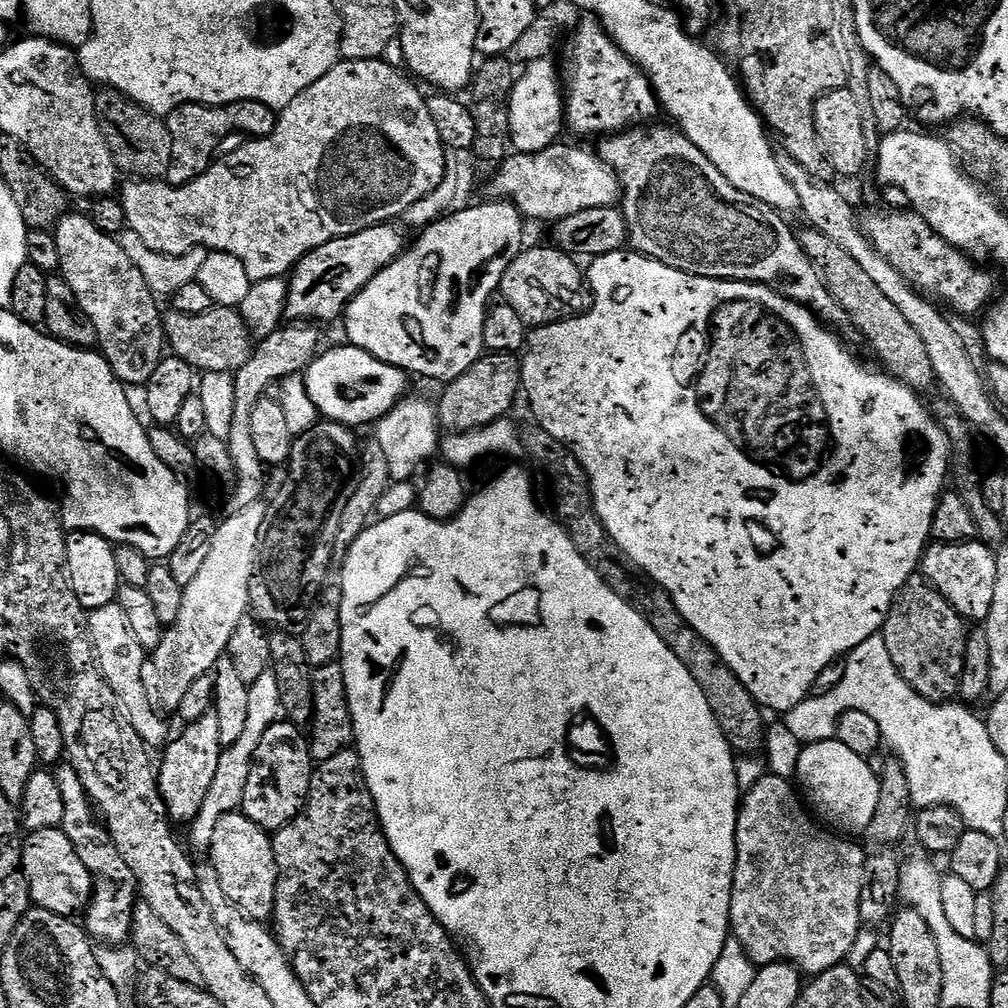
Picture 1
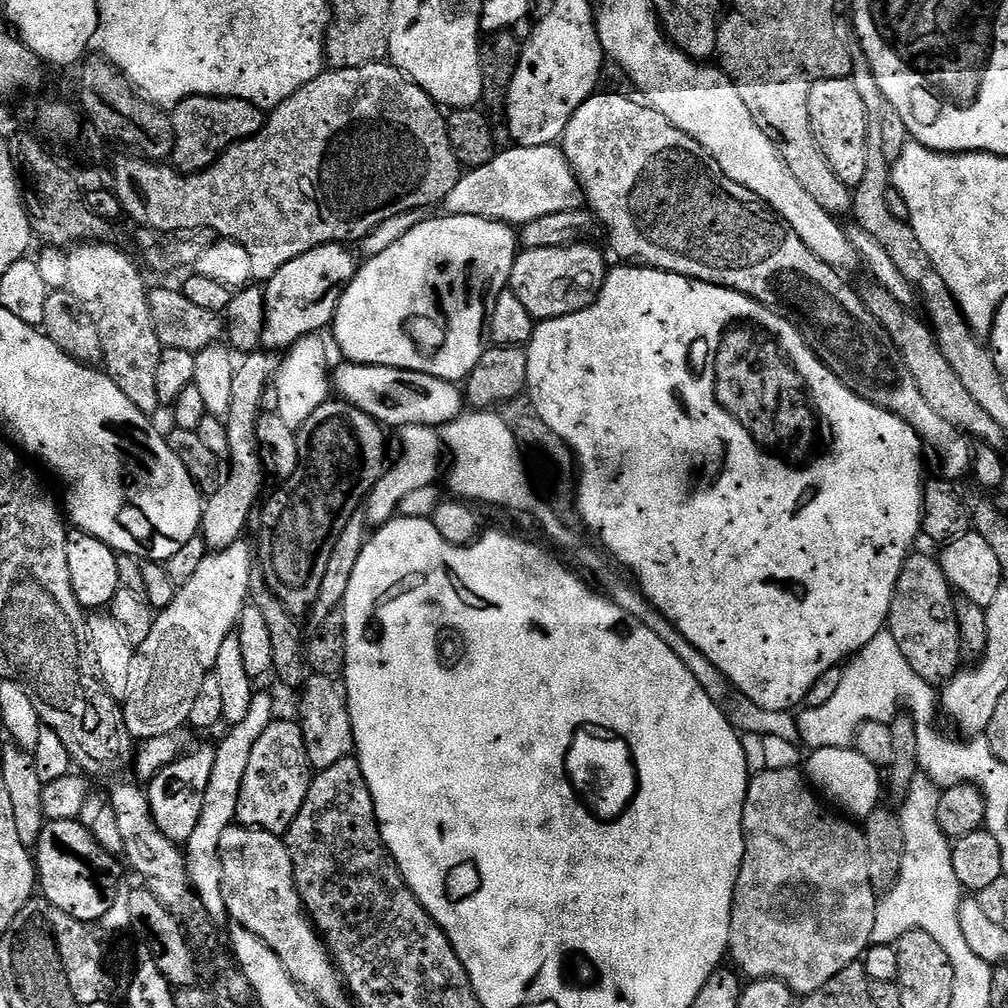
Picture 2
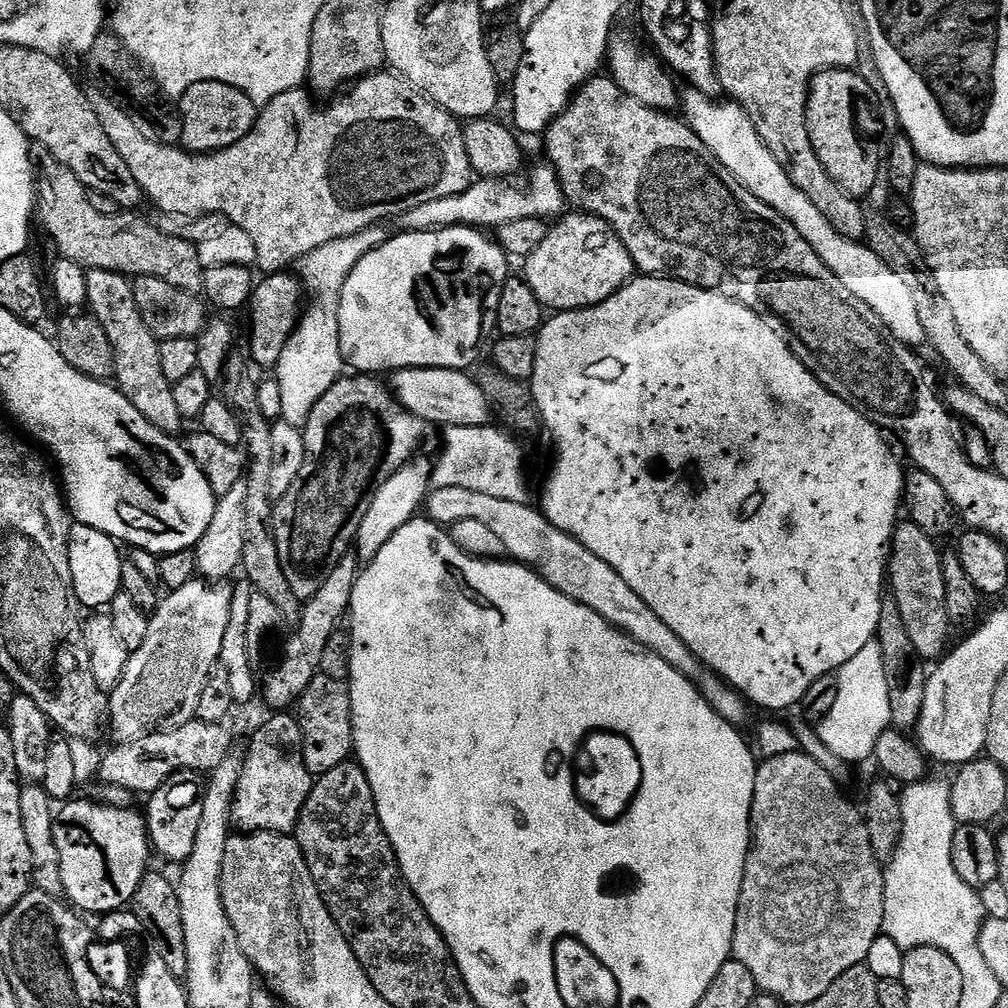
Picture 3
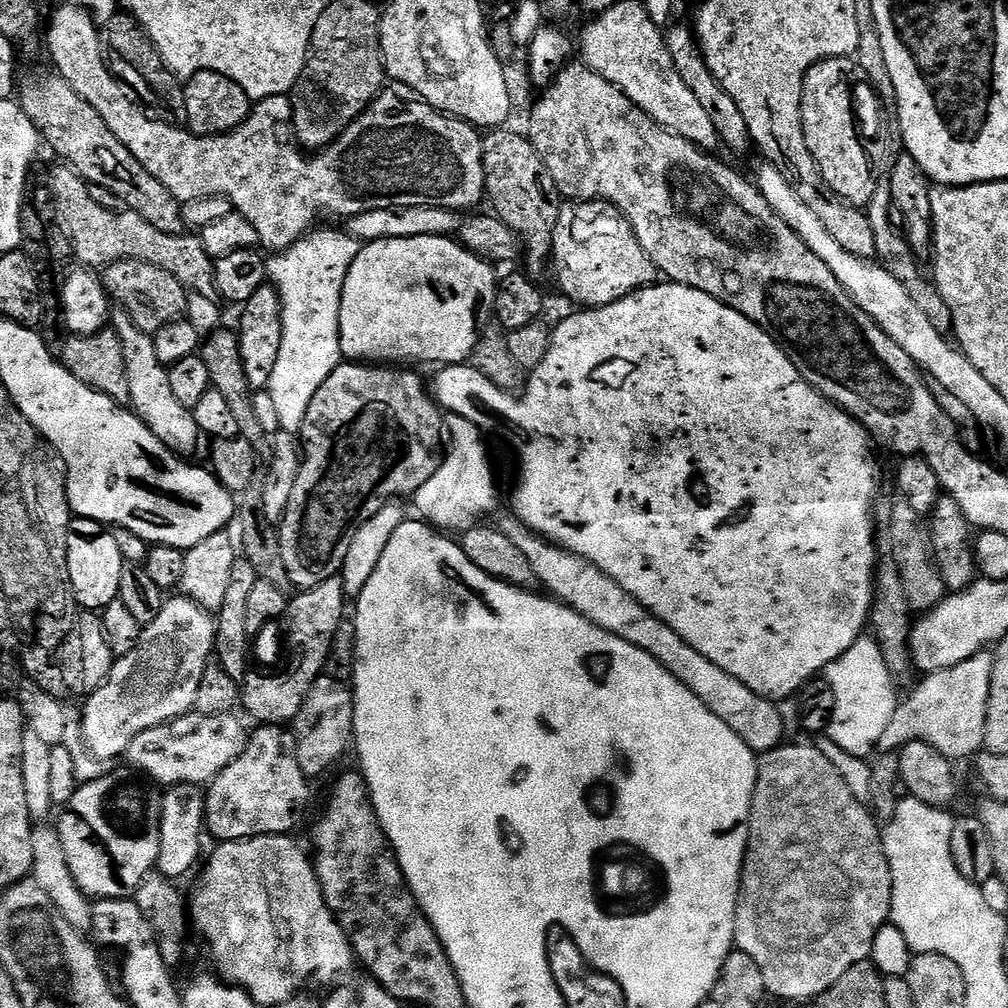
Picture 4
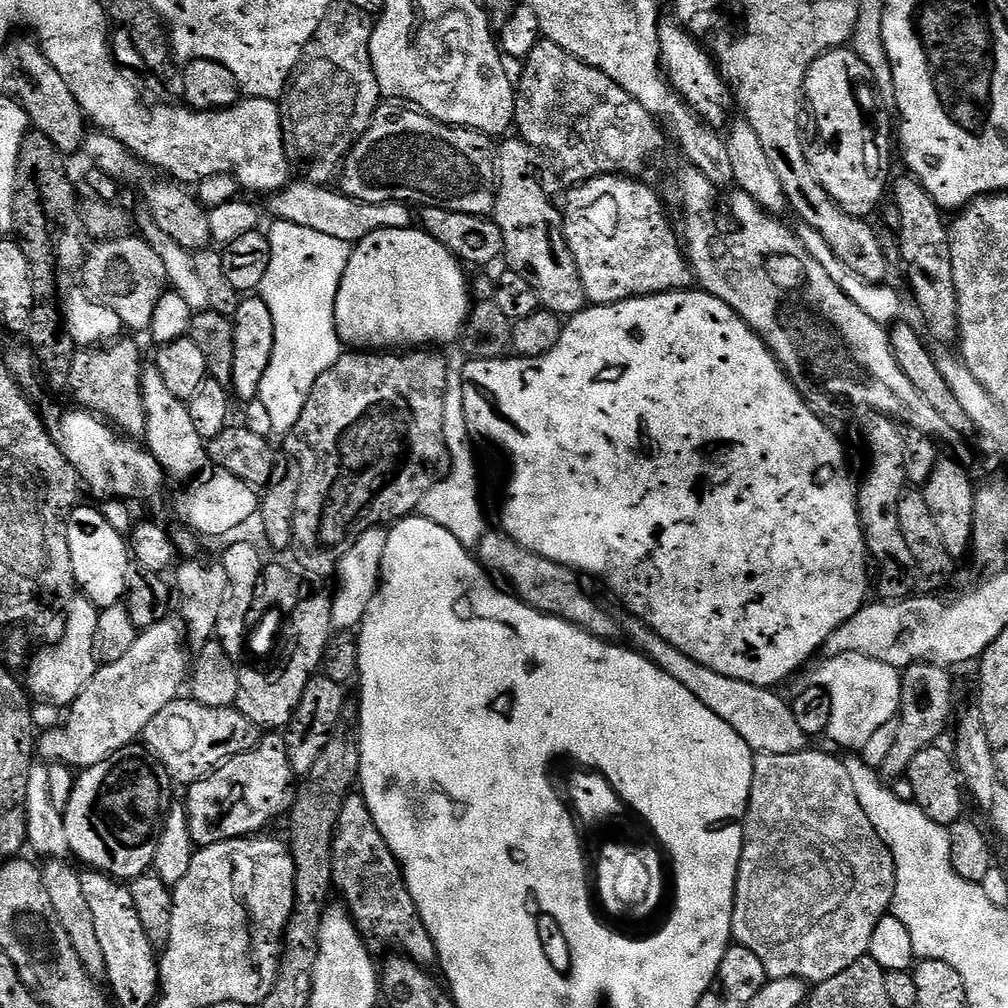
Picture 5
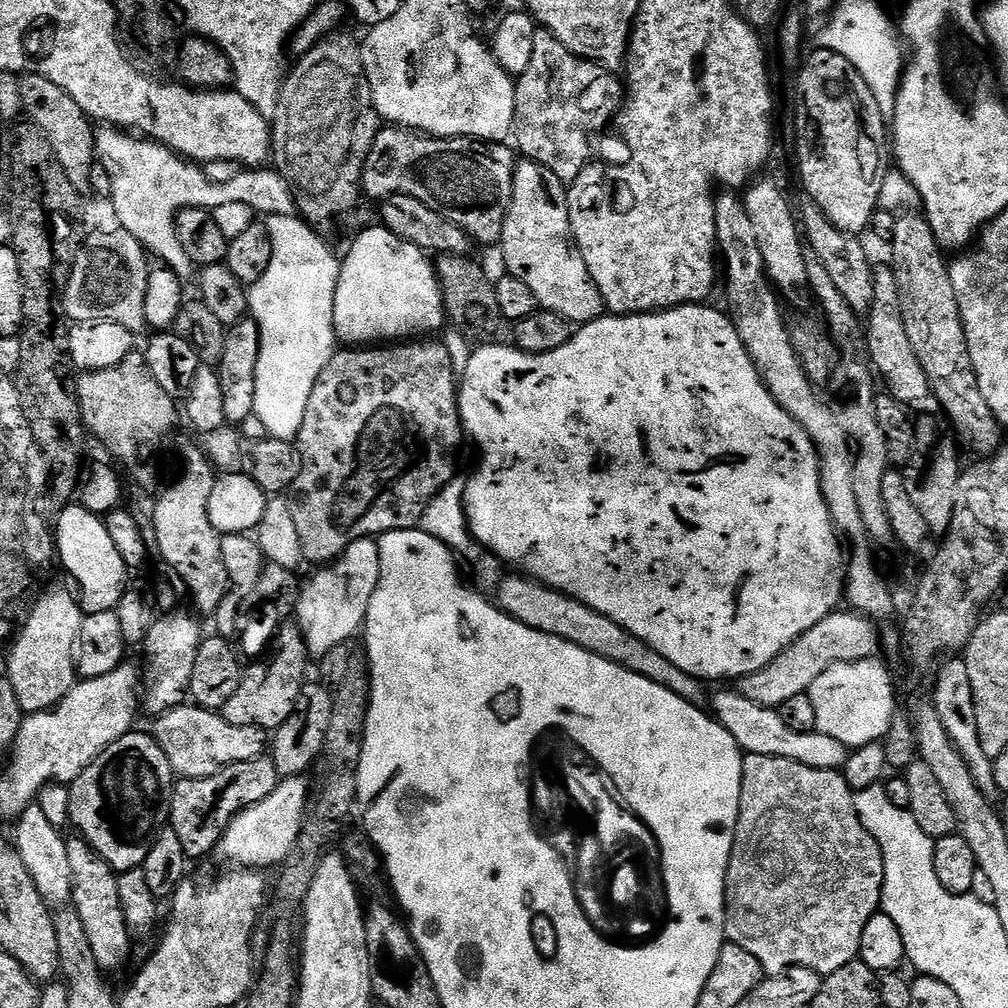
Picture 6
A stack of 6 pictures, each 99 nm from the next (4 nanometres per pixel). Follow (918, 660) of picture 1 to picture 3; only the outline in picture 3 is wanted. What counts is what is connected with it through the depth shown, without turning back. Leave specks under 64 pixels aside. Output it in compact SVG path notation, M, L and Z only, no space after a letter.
M911 522L897 523L886 573L891 599L898 606L898 614L902 614L902 626L906 626L906 634L914 644L917 657L924 662L939 661L949 647L946 578L942 578L942 552L936 549L936 544L933 537L922 534L922 530Z

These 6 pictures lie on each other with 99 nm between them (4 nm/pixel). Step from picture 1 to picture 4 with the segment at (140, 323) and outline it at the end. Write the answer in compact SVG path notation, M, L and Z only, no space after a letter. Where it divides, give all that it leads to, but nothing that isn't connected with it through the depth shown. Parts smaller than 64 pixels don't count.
M123 310L111 313L110 328L111 331L118 334L119 341L122 342L123 358L127 366L127 381L130 382L129 403L133 412L168 449L179 456L191 456L190 454L195 452L199 440L202 440L202 433L196 419L193 418L191 409L182 406L182 402L175 397L174 390L170 385L168 368L158 358L155 339L149 333L137 328L136 323L130 318L130 314Z

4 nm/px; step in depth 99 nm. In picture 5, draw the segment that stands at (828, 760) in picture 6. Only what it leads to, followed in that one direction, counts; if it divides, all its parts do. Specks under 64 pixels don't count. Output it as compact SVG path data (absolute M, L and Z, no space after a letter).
M633 616L627 619L625 624L623 621L622 628L632 638L631 643L664 673L686 686L686 690L690 690L690 694L694 694L694 698L698 698L702 706L710 706L710 710L714 710L714 714L718 714L722 722L730 725L751 746L753 753L794 754L809 747L809 736L802 730L802 726L798 726L798 722L794 722L791 703L783 696L784 701L779 696L779 691L726 678L726 674L718 674L718 670L710 670L709 667L702 666L702 662L696 662L694 658L682 654L643 620Z

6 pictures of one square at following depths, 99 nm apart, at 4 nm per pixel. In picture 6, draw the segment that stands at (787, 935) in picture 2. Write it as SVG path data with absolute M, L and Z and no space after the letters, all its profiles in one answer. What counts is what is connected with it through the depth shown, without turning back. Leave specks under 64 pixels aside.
M749 755L744 762L744 798L736 847L728 867L728 932L731 943L750 950L763 966L765 973L783 974L790 968L809 968L821 974L837 972L860 956L860 947L870 918L881 911L884 898L884 855L880 843L860 820L856 809L856 793L848 784L843 771L835 768L815 768L790 758Z

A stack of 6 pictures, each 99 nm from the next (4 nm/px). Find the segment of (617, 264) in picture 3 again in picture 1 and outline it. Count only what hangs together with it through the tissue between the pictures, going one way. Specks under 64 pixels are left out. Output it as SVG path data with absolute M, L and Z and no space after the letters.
M529 247L521 251L514 262L510 262L498 291L503 303L509 304L518 313L518 318L522 318L522 322L532 330L543 328L545 324L555 324L557 320L579 316L590 304L585 273L576 265L579 263L555 247L547 247Z

